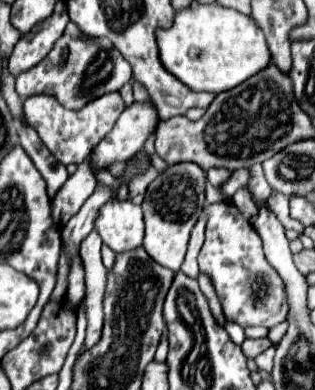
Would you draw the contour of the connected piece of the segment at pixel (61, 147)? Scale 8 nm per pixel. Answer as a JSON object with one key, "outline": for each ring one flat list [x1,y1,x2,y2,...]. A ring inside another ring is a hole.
{"outline":[[117,92,95,98,93,102,89,102,89,106,85,106,85,110,79,110,79,112,63,110,63,106,55,98,49,98,45,94,25,98,23,108,25,108,27,124,33,126,33,130,37,130,39,138,49,148,49,152,65,166,81,164,87,158,89,150,93,150,93,146,101,142,101,138,113,128,113,122,117,122,119,114,125,110,123,100]]}

